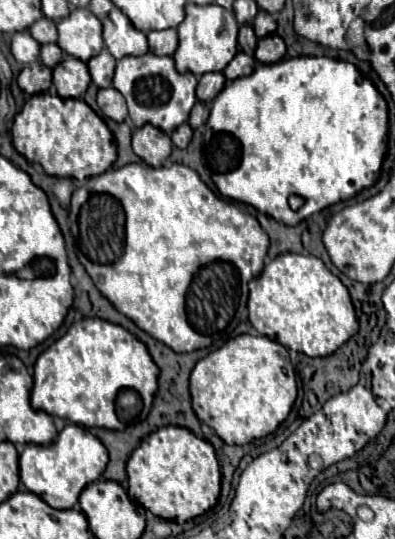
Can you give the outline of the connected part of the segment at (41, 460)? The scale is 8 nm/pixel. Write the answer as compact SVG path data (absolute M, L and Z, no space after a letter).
M67 424L59 432L55 442L51 442L49 446L37 446L37 444L25 446L23 454L19 456L21 482L29 492L43 498L51 508L67 510L77 504L81 490L101 476L101 472L107 466L107 460L109 460L107 450L99 438L95 438L83 426Z

